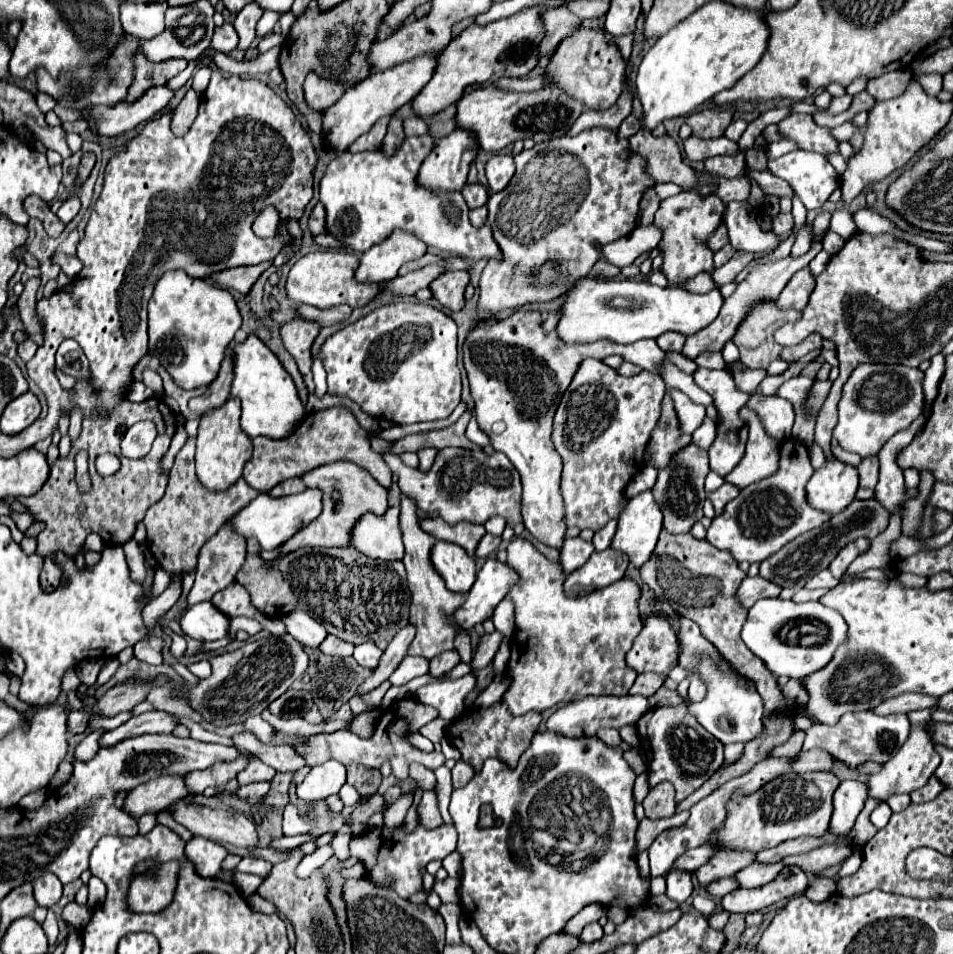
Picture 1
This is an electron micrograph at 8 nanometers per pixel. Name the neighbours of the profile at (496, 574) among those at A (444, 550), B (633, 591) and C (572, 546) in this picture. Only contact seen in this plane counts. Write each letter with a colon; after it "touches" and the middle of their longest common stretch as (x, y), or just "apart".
A: touches (472, 585)
B: touches (513, 582)
C: apart

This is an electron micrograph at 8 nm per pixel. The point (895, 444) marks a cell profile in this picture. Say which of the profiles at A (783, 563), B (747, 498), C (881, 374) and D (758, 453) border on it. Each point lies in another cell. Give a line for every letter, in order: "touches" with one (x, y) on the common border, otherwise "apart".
A: touches (883, 504)
B: apart
C: touches (897, 432)
D: apart

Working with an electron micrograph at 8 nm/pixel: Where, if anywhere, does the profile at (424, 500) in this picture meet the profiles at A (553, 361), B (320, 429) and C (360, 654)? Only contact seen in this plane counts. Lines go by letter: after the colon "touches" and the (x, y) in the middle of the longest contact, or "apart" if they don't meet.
A: touches (520, 481)
B: touches (386, 464)
C: apart

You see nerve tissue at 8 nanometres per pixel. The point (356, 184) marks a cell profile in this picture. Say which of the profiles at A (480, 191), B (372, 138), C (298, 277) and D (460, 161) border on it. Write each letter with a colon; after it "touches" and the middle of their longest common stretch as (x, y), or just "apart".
A: touches (464, 199)
B: touches (362, 151)
C: touches (351, 250)
D: touches (427, 188)

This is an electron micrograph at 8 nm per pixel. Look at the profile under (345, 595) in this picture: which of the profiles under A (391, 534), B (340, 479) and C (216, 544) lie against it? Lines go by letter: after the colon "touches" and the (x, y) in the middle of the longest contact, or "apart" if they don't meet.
A: touches (361, 552)
B: touches (315, 546)
C: touches (242, 563)

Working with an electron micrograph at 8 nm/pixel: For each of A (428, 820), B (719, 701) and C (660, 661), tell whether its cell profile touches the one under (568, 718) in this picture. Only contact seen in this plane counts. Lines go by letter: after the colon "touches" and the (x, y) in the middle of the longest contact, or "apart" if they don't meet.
A: apart
B: apart
C: apart

